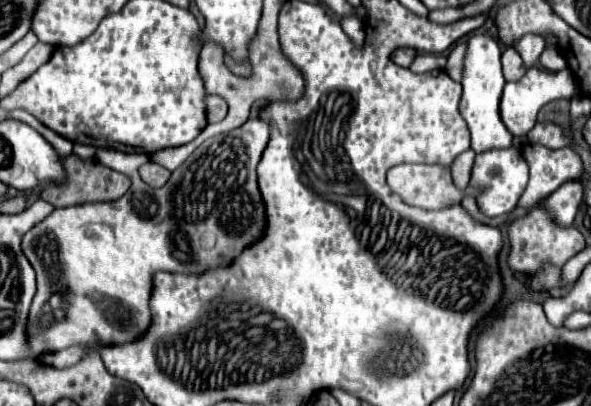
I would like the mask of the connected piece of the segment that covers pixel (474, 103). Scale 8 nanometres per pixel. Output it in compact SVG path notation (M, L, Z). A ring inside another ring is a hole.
M473 34L469 38L469 48L465 56L465 72L463 72L463 96L459 104L459 112L465 118L469 130L471 130L471 148L475 152L485 152L493 148L509 148L513 136L505 128L499 116L499 100L505 86L505 78L501 72L501 46L497 40Z

